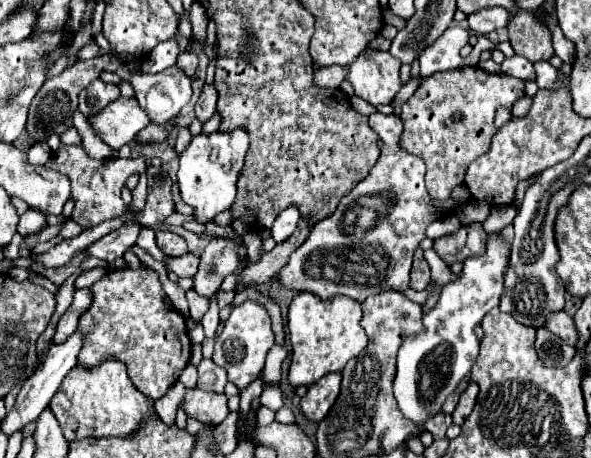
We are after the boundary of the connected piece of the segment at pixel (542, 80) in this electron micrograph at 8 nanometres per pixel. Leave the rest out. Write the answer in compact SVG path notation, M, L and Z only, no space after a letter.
M540 62L540 64L534 64L534 70L536 70L536 82L540 88L550 90L556 86L556 70L552 68L552 64Z

